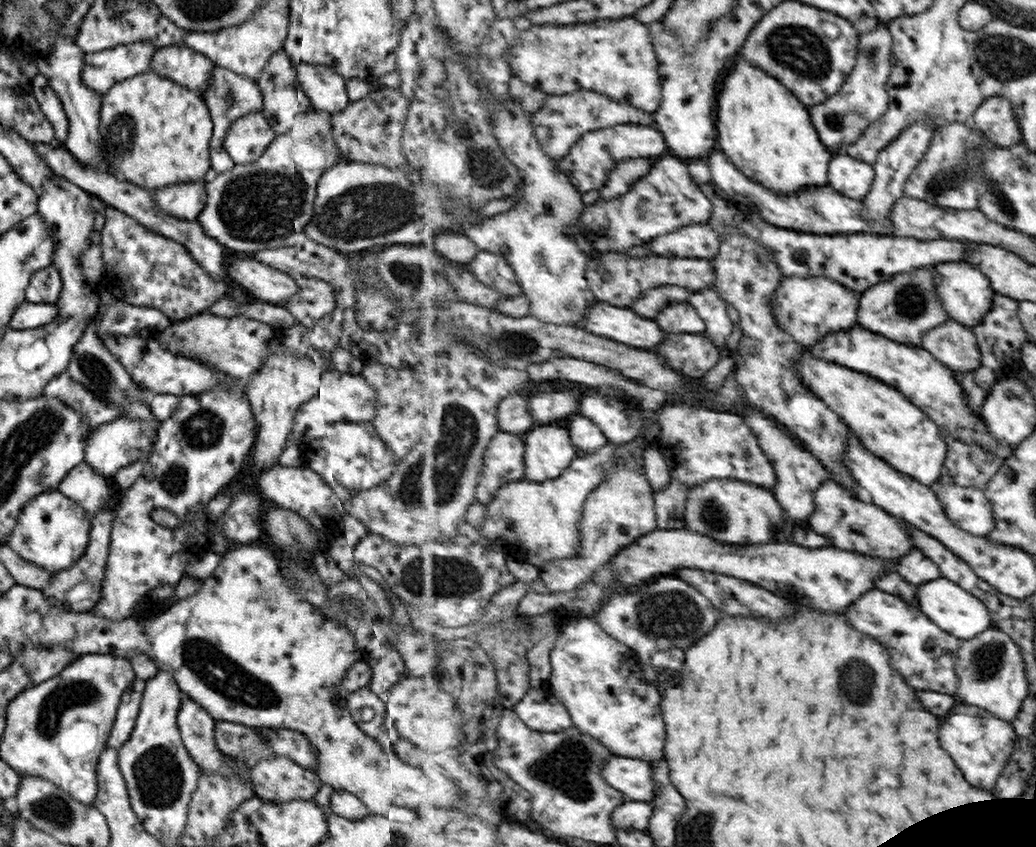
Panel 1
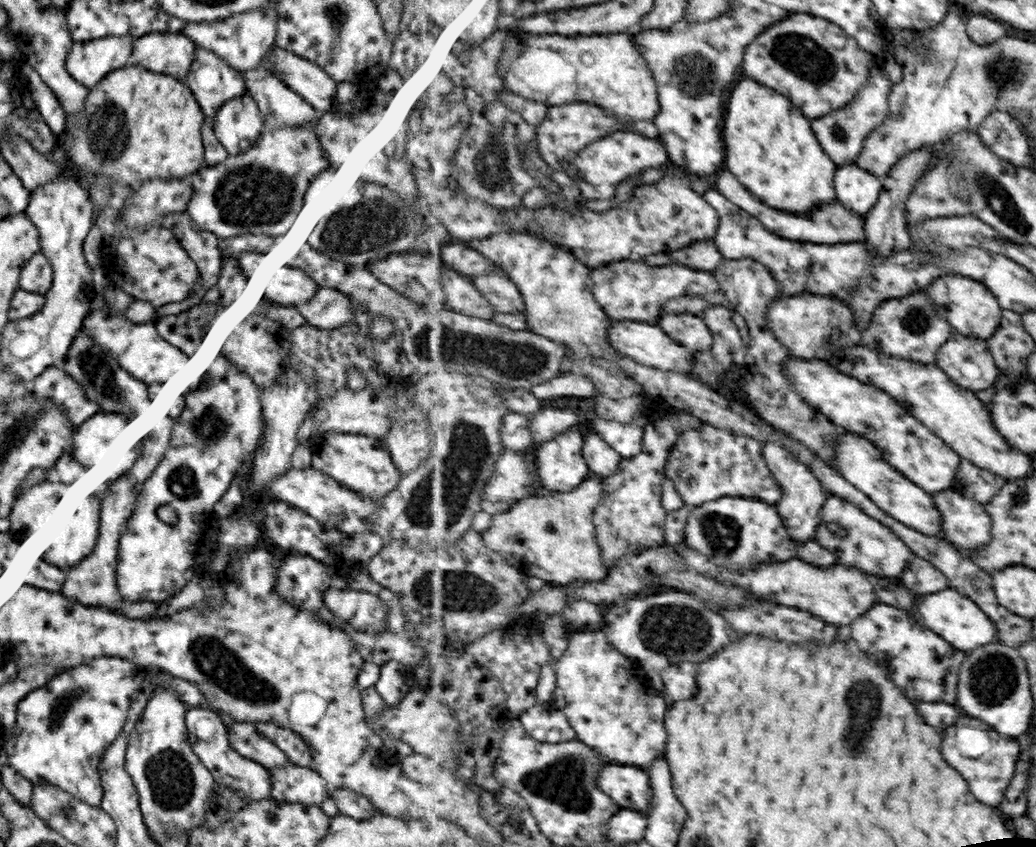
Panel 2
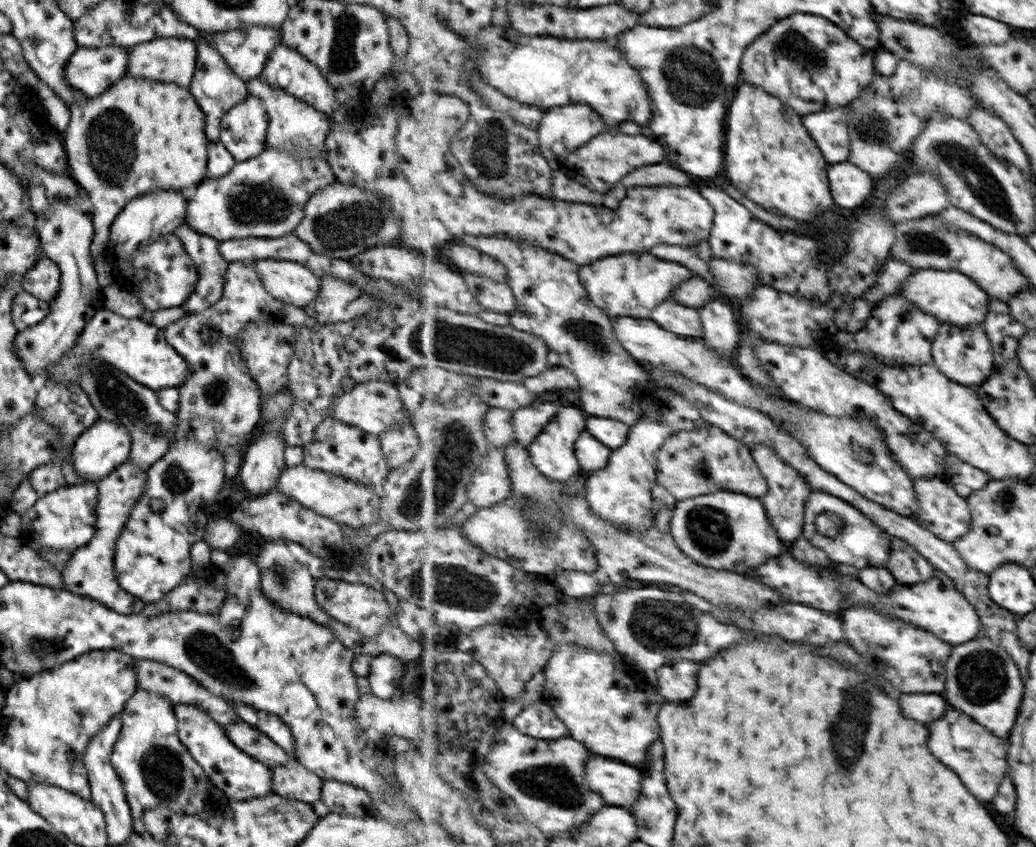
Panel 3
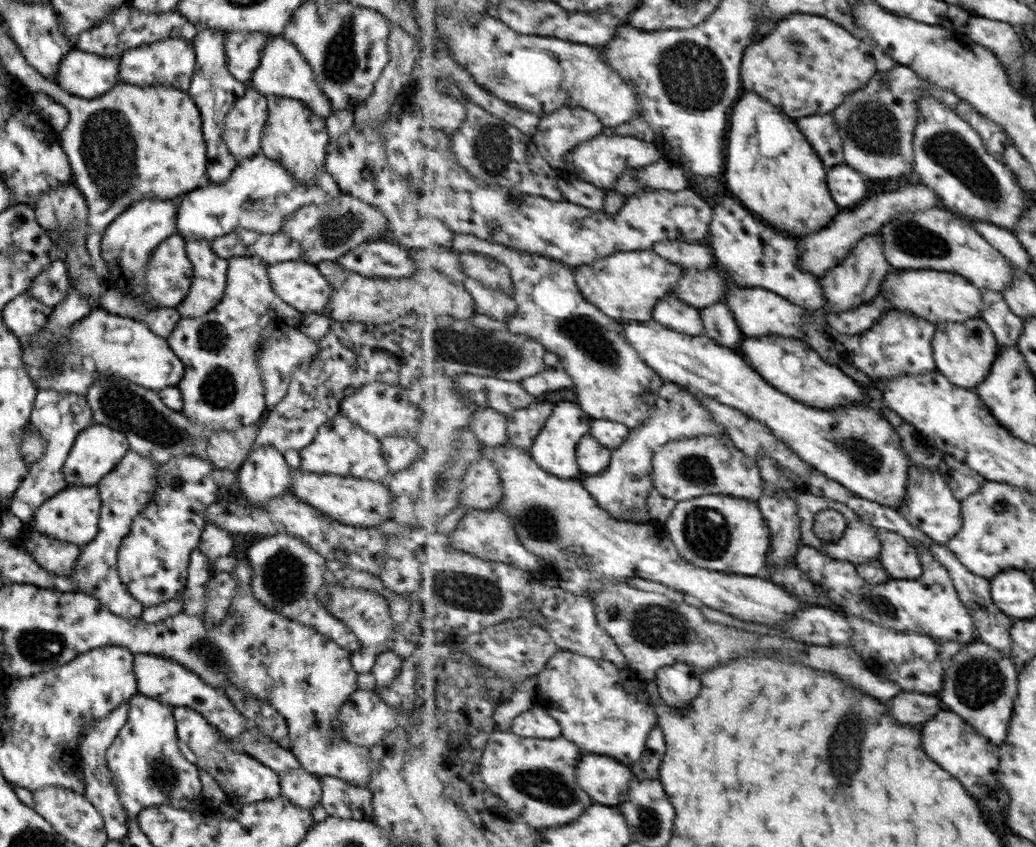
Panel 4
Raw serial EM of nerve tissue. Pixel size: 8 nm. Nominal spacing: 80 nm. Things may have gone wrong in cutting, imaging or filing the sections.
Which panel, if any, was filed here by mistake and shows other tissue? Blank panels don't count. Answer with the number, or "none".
none

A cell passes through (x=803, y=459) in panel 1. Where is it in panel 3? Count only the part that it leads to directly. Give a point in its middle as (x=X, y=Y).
(x=785, y=505)

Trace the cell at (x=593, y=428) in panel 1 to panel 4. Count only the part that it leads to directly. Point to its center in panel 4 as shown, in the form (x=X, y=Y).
(x=594, y=459)

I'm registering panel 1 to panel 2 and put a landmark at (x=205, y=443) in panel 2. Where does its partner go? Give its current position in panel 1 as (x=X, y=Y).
(x=199, y=444)

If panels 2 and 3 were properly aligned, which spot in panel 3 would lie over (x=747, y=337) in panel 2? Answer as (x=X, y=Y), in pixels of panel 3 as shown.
(x=738, y=330)

